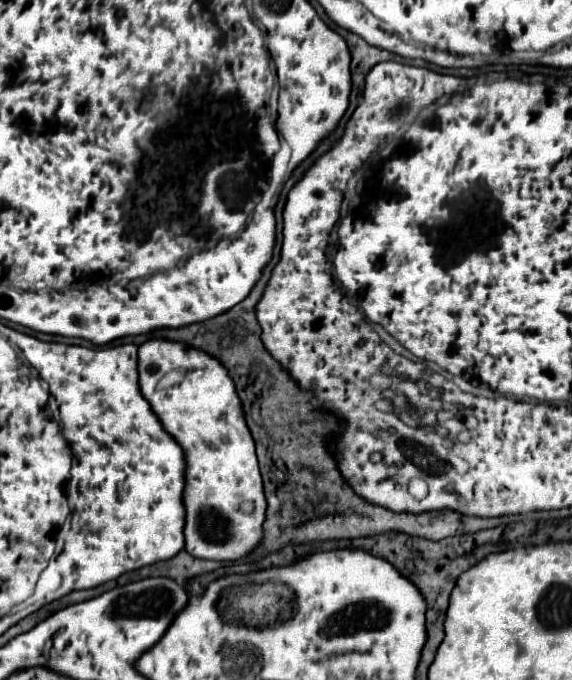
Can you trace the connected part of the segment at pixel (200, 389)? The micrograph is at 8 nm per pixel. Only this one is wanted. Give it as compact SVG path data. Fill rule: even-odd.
M149 340L141 344L137 366L143 398L151 404L151 410L159 418L163 430L171 434L185 454L185 550L203 560L237 560L249 554L261 542L267 502L255 458L255 442L245 424L233 380L209 354L169 340ZM175 372L183 372L179 382L171 378Z

